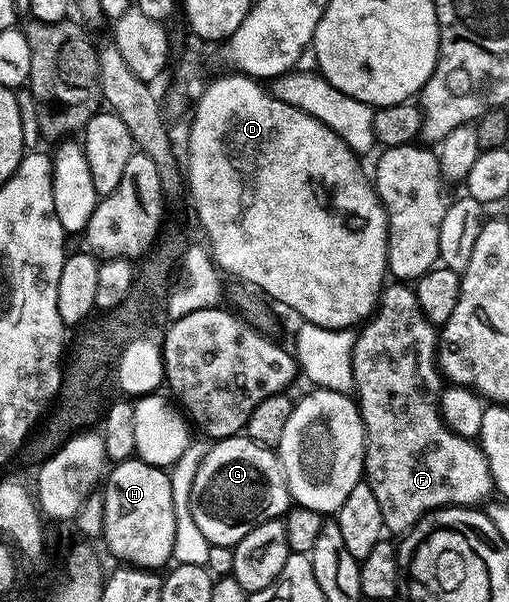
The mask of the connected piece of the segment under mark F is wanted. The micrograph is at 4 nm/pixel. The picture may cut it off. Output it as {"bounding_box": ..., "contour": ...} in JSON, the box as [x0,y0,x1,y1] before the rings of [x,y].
{"bounding_box":[352,280,493,532],"contour":[[[399,280],[384,285],[375,313],[358,331],[352,354],[352,369],[355,372],[354,387],[356,393],[359,392],[359,415],[363,417],[363,427],[367,429],[367,447],[363,457],[365,481],[369,488],[373,488],[377,504],[381,504],[383,524],[388,531],[405,532],[423,515],[432,510],[442,510],[444,506],[472,507],[481,498],[486,499],[487,492],[493,488],[487,458],[482,450],[472,439],[454,434],[436,408],[436,358],[437,330],[420,312],[414,289]]]}

